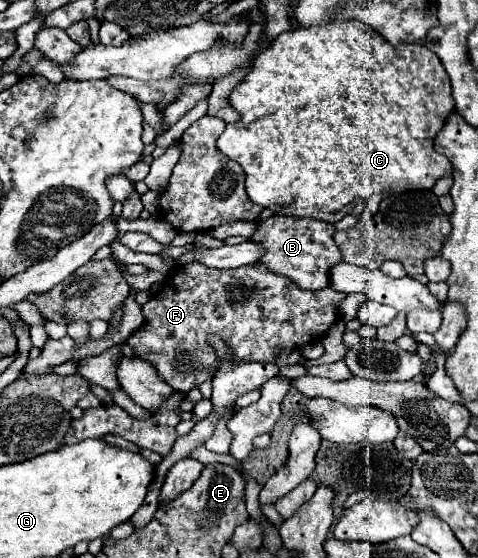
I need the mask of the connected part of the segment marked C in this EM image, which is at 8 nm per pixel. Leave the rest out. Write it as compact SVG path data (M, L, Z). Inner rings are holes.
M329 21L325 25L297 27L297 29L289 29L289 31L281 33L275 41L271 41L271 45L267 45L267 49L263 49L255 57L251 71L231 91L229 103L241 115L241 119L235 123L229 123L225 127L225 131L217 139L217 149L225 157L237 161L243 167L243 171L247 175L245 187L247 187L249 199L261 207L271 209L275 215L309 217L309 219L335 223L341 217L345 217L347 213L357 213L357 215L363 213L373 197L383 199L391 193L403 193L403 191L411 191L411 189L431 189L439 177L443 177L445 173L451 171L449 159L445 155L439 155L437 151L433 151L435 135L441 131L449 113L455 109L449 77L447 77L447 71L443 69L439 57L435 53L431 53L425 45L417 45L417 43L391 45L383 35L375 33L361 21Z

